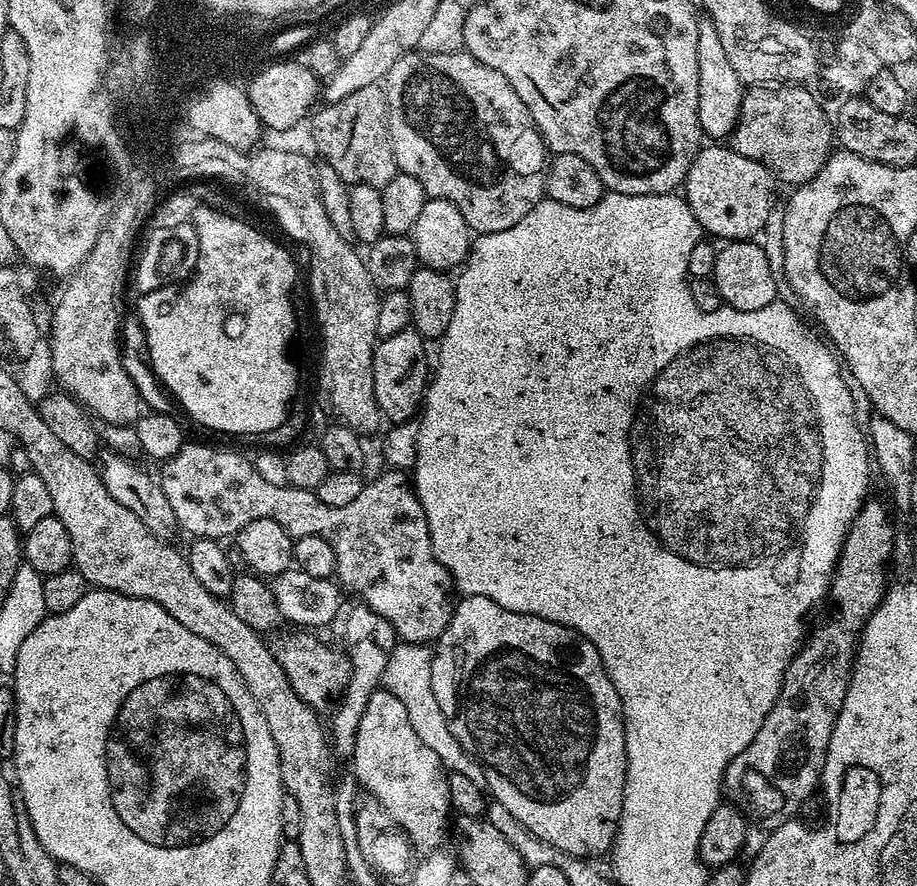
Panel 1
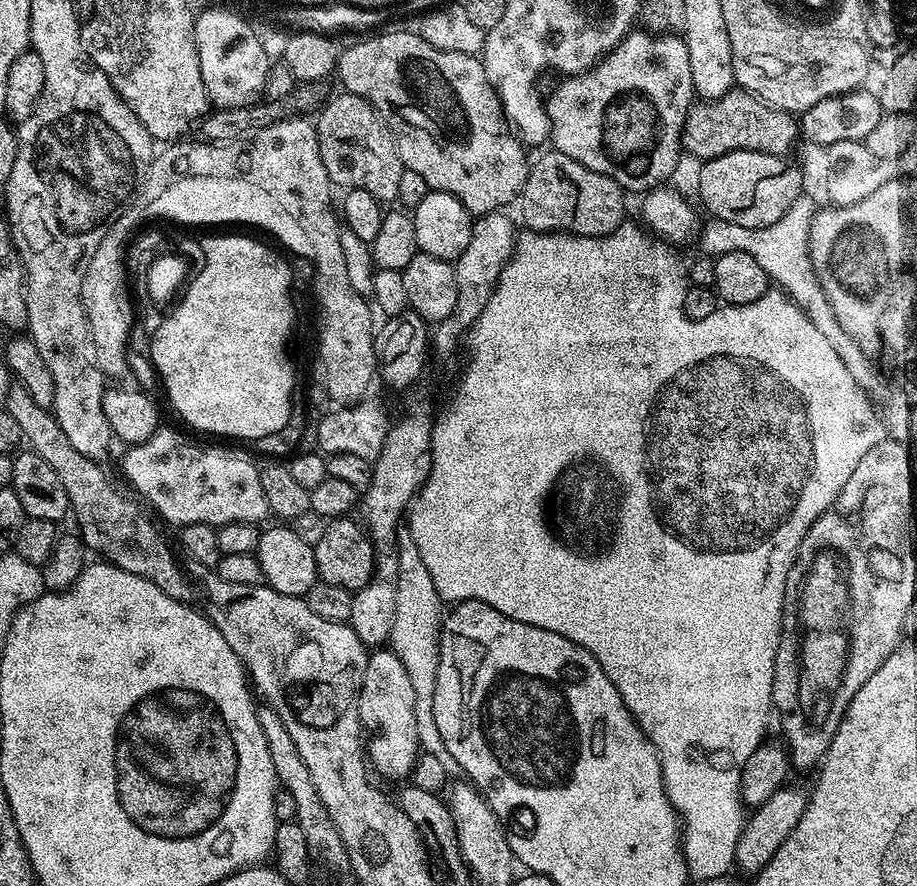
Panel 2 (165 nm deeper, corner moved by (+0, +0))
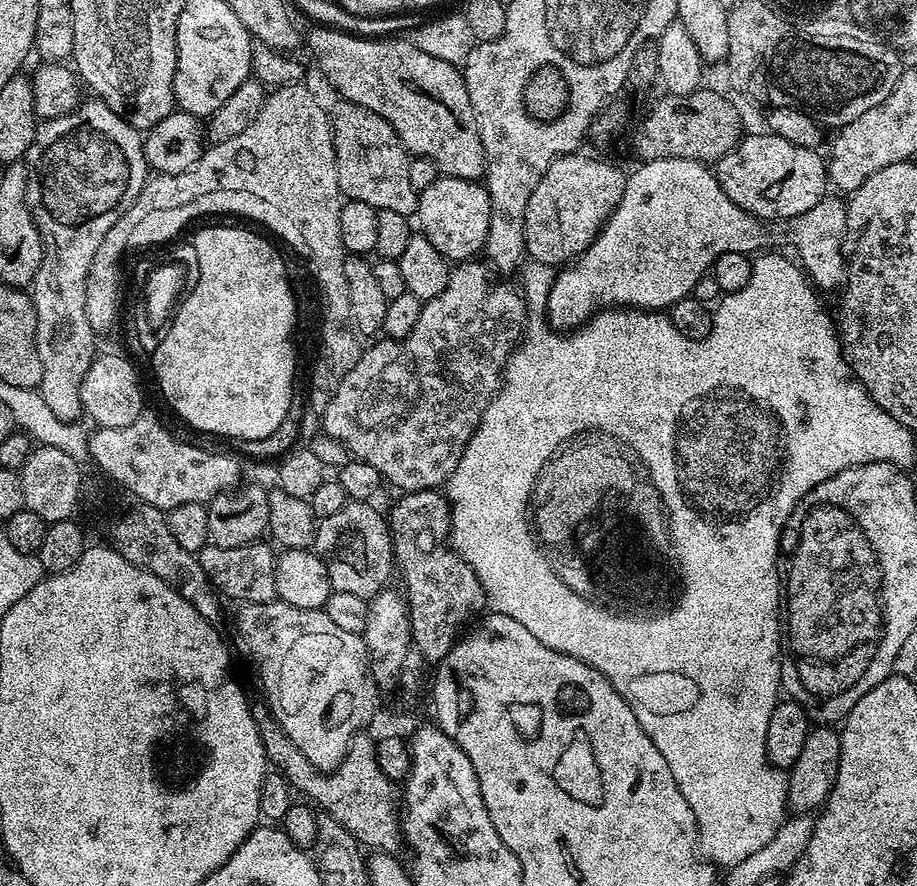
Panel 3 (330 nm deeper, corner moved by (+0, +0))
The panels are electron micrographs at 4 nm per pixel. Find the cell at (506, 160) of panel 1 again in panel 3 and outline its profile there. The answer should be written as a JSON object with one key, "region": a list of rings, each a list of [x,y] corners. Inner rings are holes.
{"region":[[[316,26],[313,29],[309,36],[307,33],[306,48],[308,44],[321,74],[340,91],[339,95],[343,99],[358,106],[366,106],[374,110],[374,114],[386,118],[409,153],[430,158],[443,175],[475,181],[485,175],[484,143],[480,137],[480,127],[474,106],[470,106],[464,73],[457,65],[442,62],[442,58],[426,54],[426,50],[418,50],[418,46],[408,38],[365,38],[327,26]]]}

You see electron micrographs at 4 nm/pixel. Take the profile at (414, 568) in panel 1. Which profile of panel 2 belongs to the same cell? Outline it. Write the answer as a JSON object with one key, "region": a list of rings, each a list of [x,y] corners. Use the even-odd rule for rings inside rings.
{"region":[[[164,426],[145,444],[131,445],[127,452],[125,476],[175,526],[194,522],[259,525],[270,516],[259,467],[232,448],[211,448]]]}

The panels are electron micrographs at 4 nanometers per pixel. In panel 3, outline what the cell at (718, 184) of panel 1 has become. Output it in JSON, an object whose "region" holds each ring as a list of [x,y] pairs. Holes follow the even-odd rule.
{"region":[[[771,134],[763,135],[745,135],[735,148],[715,161],[717,182],[726,190],[730,202],[742,206],[742,210],[759,220],[789,220],[792,216],[806,214],[810,206],[826,195],[829,187],[825,157],[820,157],[817,149],[794,146],[794,142]]]}

